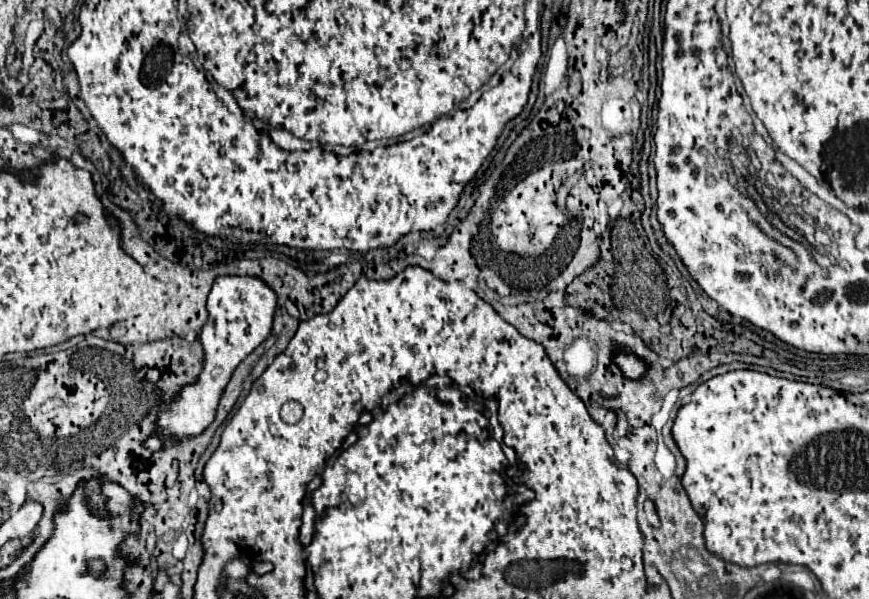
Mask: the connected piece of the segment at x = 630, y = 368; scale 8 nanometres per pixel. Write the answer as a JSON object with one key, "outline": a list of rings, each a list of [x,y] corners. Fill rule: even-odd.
{"outline":[[[618,351],[614,355],[614,363],[622,369],[624,377],[628,377],[628,379],[638,379],[646,371],[646,363],[642,359],[638,359],[636,355],[632,355],[632,353]]]}

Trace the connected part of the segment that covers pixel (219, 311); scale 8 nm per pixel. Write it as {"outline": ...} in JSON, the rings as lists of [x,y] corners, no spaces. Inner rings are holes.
{"outline":[[[218,277],[208,295],[208,321],[200,333],[200,341],[204,347],[204,365],[194,383],[188,383],[180,389],[178,397],[158,411],[152,435],[144,441],[144,447],[152,451],[160,451],[164,447],[162,437],[170,439],[188,439],[206,431],[206,427],[216,417],[218,401],[238,367],[238,363],[250,355],[272,331],[272,317],[276,311],[276,293],[260,279],[244,279],[244,277]]]}

